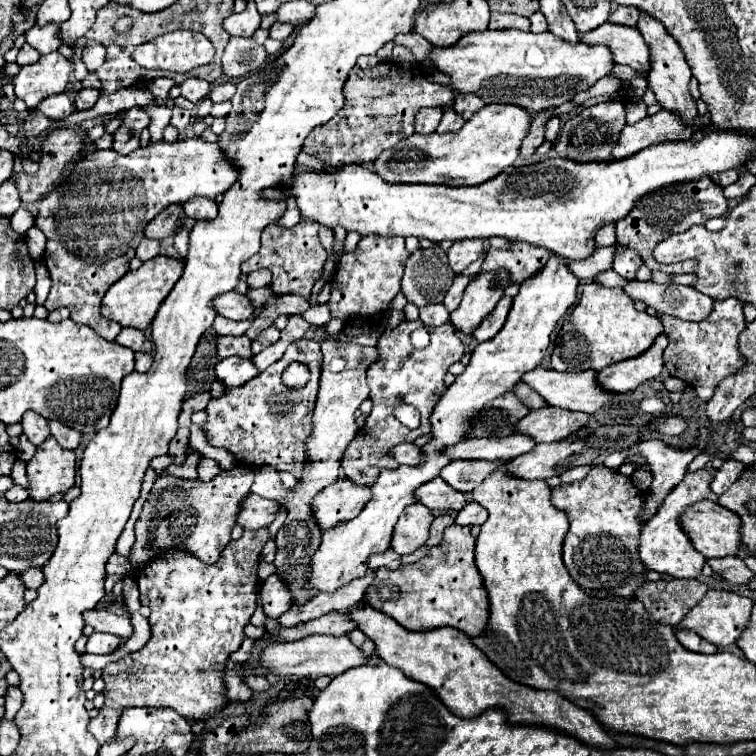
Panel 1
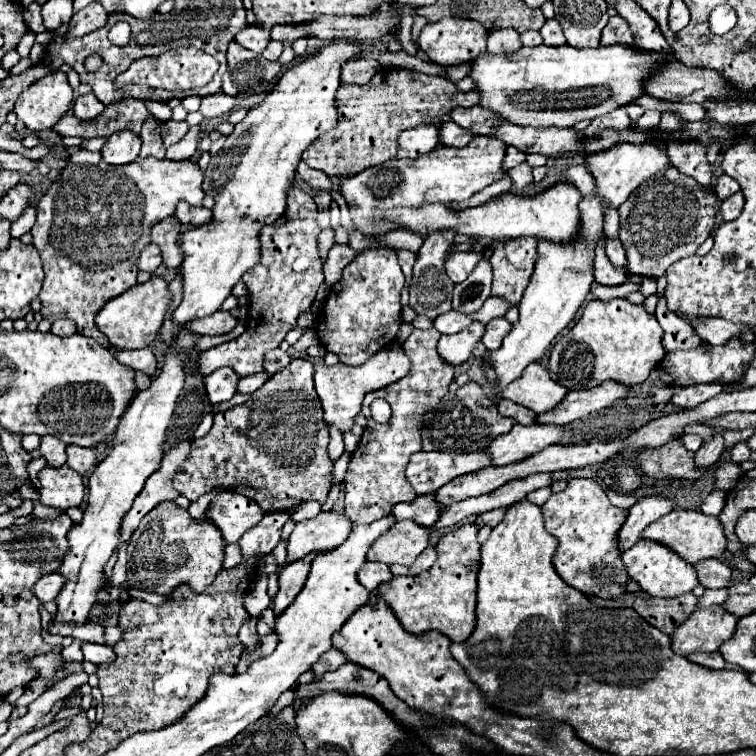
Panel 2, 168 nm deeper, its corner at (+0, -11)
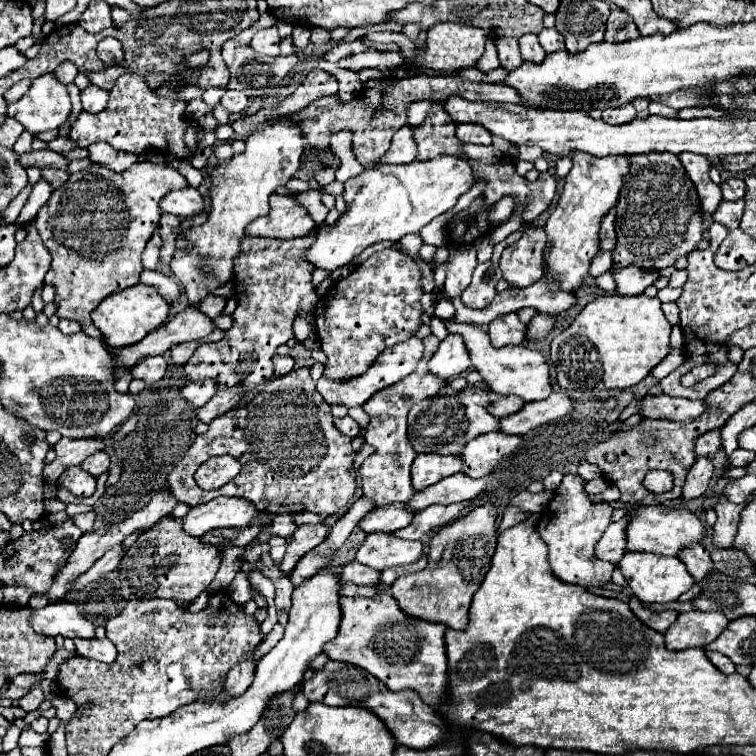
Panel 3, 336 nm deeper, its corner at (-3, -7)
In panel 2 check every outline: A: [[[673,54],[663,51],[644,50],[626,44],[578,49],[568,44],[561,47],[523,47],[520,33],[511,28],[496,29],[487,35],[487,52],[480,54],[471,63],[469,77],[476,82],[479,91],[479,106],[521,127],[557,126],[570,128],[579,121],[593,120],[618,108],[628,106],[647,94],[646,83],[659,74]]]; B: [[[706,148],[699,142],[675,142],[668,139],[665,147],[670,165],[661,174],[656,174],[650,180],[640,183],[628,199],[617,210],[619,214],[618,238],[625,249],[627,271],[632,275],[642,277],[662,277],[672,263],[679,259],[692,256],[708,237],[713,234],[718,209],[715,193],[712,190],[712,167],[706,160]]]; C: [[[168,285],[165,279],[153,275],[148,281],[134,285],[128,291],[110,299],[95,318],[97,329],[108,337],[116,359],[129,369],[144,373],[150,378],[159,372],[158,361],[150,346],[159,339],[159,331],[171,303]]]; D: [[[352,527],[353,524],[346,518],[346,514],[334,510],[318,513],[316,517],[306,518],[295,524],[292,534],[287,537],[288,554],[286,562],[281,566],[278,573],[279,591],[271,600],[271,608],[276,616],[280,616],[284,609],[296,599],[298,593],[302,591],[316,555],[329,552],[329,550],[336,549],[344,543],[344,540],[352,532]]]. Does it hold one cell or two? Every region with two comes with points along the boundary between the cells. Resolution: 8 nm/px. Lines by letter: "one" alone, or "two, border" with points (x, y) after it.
A: two, border (522, 47), (510, 53), (486, 52)
B: two, border (671, 164), (681, 172), (691, 176), (702, 186), (711, 188)
C: two, border (149, 347), (117, 349), (115, 351)
D: two, border (319, 552), (309, 552), (285, 564)

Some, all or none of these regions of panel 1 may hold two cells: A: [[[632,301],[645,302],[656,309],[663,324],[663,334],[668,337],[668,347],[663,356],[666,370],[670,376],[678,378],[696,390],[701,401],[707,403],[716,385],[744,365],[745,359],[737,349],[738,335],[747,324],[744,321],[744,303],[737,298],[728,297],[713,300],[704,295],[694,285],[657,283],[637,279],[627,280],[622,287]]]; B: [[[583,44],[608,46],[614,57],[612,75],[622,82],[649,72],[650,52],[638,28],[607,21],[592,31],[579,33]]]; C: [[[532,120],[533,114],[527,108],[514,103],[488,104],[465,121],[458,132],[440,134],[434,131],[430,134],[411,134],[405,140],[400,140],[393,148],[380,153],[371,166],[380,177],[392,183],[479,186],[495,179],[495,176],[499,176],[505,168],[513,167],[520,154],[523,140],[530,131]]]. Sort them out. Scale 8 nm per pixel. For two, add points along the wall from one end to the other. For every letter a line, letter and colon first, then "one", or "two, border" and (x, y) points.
A: two, border (713, 300), (711, 310), (699, 320), (681, 319), (668, 313), (659, 314)
B: two, border (615, 62), (628, 65), (644, 75)
C: one

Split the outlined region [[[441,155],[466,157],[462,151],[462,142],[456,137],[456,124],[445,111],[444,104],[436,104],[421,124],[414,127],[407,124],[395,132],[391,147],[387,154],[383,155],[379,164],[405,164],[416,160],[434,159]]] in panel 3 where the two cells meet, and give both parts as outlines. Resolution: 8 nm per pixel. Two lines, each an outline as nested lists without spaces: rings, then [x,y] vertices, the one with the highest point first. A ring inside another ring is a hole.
[[[436,104],[421,124],[413,127],[418,146],[416,160],[434,159],[441,155],[466,157],[462,142],[456,137],[456,124],[445,111],[444,104]]]
[[[409,124],[397,130],[392,137],[391,147],[387,154],[383,155],[379,164],[405,164],[416,161],[418,146],[413,137],[413,127]]]

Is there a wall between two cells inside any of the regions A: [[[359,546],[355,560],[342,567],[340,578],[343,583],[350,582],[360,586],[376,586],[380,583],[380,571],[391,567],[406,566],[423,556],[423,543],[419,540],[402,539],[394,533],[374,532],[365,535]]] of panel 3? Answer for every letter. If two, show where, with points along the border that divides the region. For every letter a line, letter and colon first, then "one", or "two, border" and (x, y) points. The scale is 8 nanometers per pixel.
A: two, border (355, 560), (367, 565), (379, 571)

